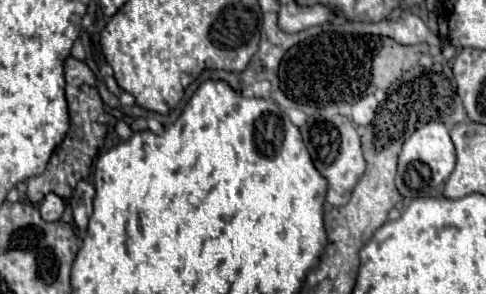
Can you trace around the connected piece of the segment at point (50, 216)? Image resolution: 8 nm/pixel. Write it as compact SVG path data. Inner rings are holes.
M48 194L40 202L38 208L40 208L40 214L42 214L42 218L46 222L56 222L56 220L60 220L60 216L64 212L64 200L60 196L56 196L56 194Z

